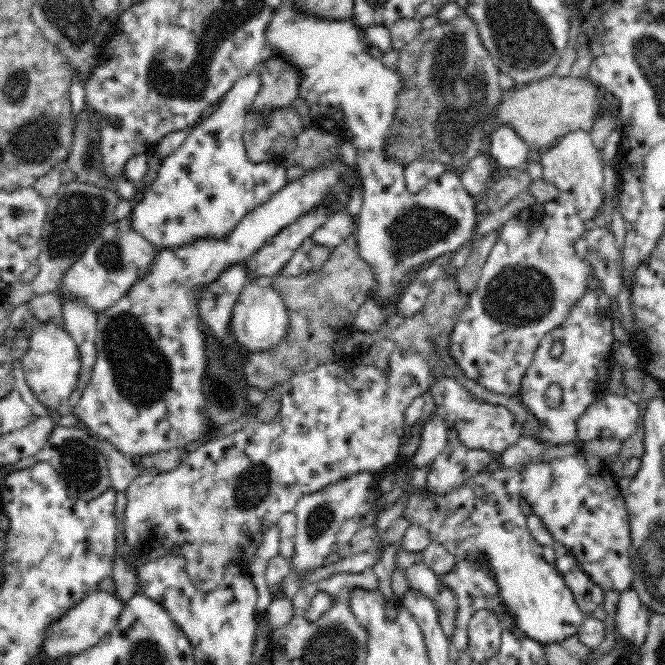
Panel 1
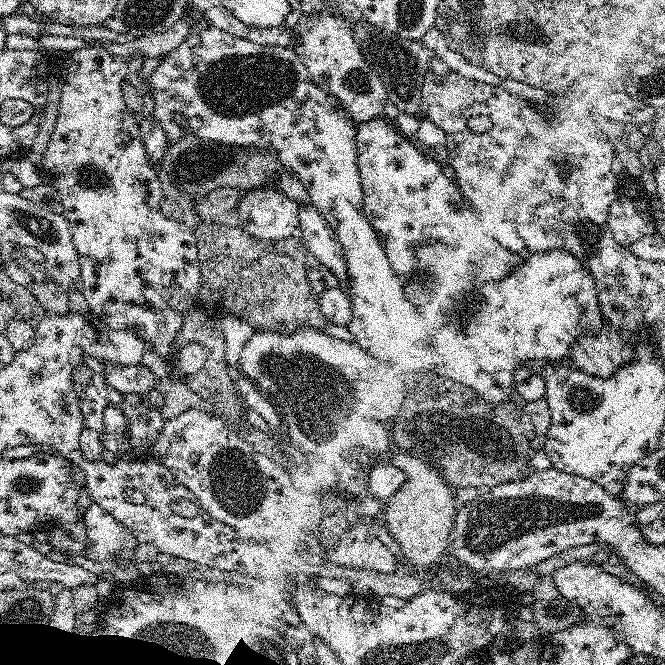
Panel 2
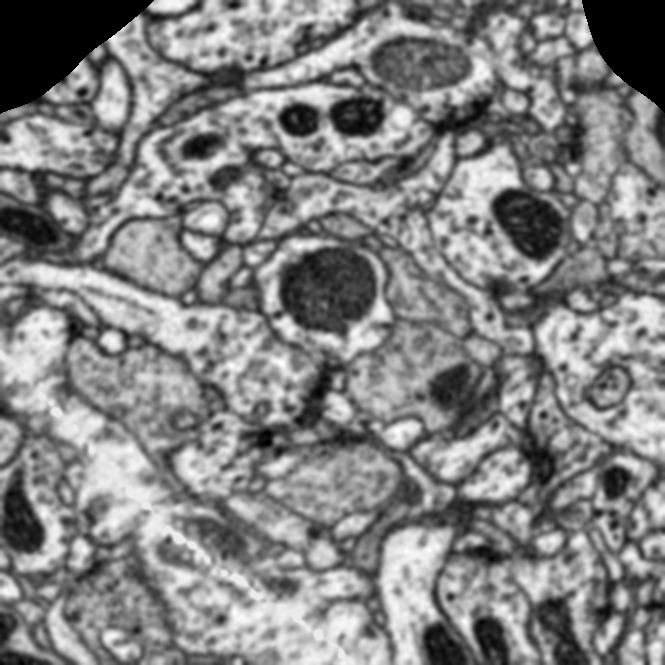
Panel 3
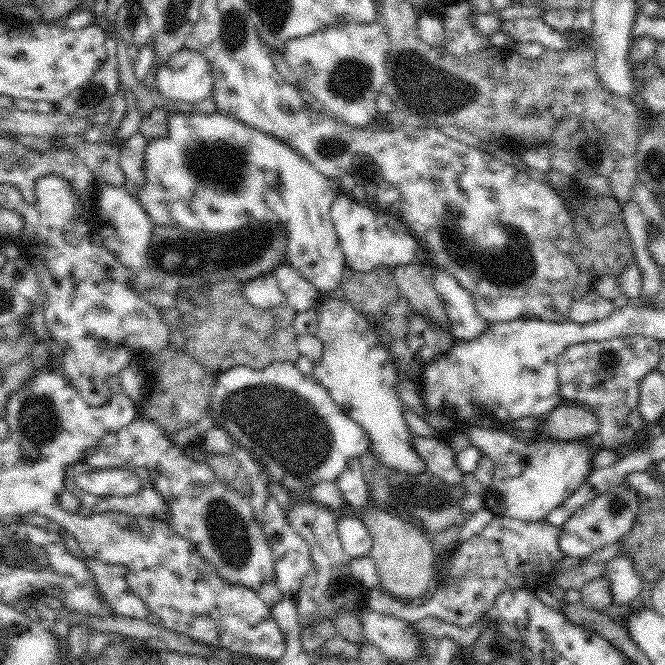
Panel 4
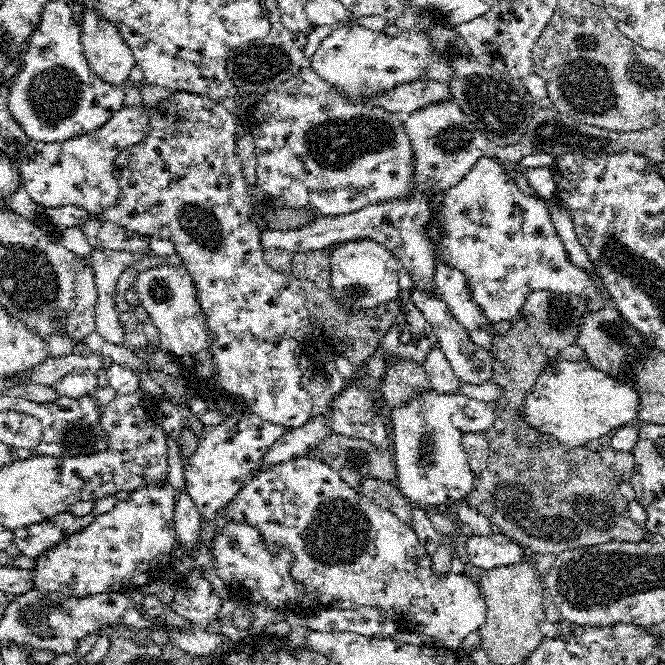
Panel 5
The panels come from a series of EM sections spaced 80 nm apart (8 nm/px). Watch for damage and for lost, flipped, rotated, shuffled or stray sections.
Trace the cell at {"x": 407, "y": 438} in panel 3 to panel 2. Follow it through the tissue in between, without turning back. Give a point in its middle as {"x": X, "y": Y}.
{"x": 268, "y": 216}

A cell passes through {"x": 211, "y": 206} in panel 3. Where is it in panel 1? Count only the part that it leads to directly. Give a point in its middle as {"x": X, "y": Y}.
{"x": 507, "y": 146}

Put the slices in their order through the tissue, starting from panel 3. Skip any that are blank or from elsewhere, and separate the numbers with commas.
3, 4, 2, 1, 5

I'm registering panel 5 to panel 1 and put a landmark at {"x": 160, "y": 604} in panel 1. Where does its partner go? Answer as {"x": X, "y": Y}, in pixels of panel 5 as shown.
{"x": 106, "y": 116}

